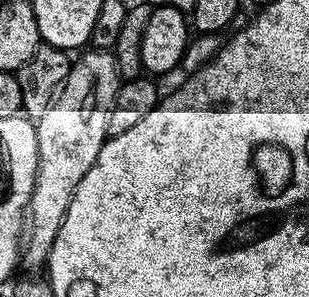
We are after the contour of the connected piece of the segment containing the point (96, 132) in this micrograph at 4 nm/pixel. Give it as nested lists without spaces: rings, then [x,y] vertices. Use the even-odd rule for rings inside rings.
[[[89,50],[81,55],[85,54],[78,60],[76,57],[57,99],[36,121],[39,162],[35,190],[27,209],[31,223],[23,248],[24,263],[29,263],[33,270],[46,267],[55,234],[59,234],[59,226],[67,214],[71,198],[107,139],[109,111],[113,109],[113,99],[119,87],[117,64],[109,50]]]

